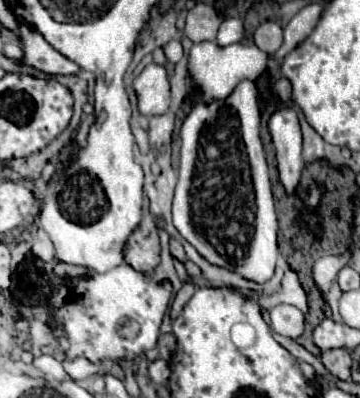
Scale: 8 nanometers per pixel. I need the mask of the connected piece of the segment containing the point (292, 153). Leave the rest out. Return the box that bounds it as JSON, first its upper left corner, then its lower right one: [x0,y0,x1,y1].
[269,109,303,195]

